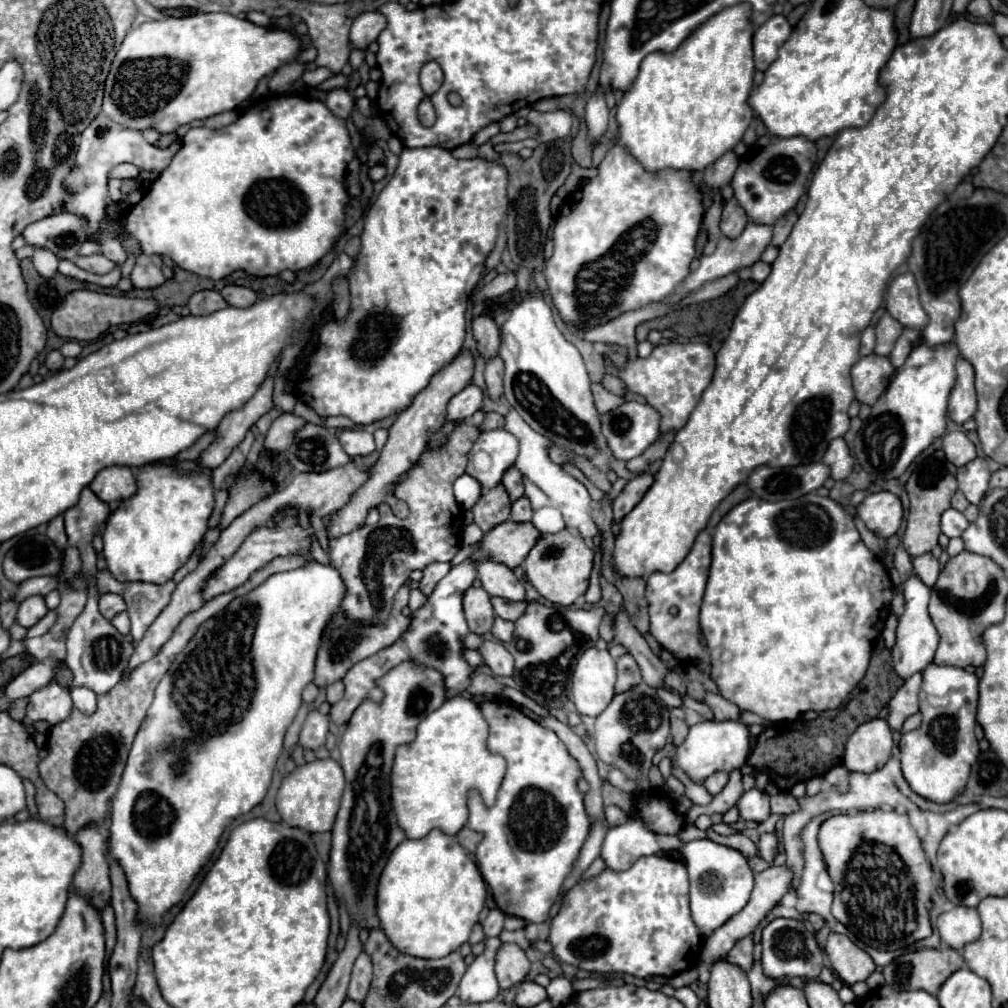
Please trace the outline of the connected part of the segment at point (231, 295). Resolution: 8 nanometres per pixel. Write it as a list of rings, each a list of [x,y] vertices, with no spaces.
[[[227,285],[221,291],[223,299],[231,305],[231,307],[249,307],[257,301],[257,293],[249,287],[239,287],[239,285]]]

